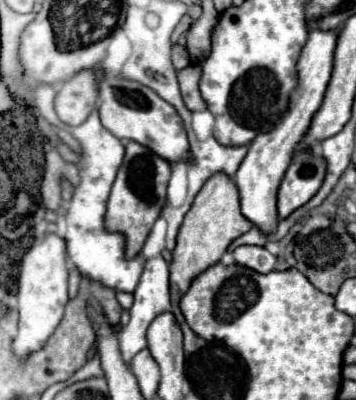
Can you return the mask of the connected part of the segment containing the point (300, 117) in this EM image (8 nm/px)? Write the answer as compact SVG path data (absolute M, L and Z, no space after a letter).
M338 30L334 32L310 32L306 46L302 48L302 54L298 58L296 70L298 70L298 86L290 94L288 108L280 116L280 120L274 124L270 132L258 134L250 146L248 154L242 160L234 182L238 182L240 190L240 200L242 200L242 214L256 226L260 226L264 232L274 232L274 224L278 224L278 212L276 212L276 194L278 186L282 182L282 176L292 160L294 150L306 136L310 122L316 114L316 110L322 104L326 86L330 82L330 72L332 72L332 58L334 58L334 48L336 48L336 38Z

